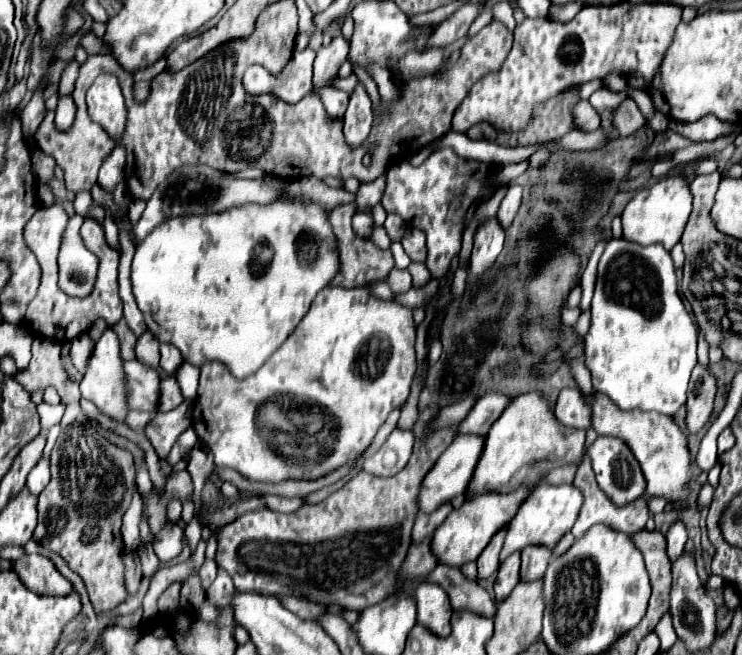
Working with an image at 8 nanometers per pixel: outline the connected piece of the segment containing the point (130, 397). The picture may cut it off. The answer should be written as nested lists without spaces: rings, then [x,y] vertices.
[[[125,361],[125,393],[129,409],[157,413],[159,401],[159,375],[141,361]]]

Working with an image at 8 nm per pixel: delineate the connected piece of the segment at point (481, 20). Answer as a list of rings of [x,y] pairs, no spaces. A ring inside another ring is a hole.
[[[483,9],[479,15],[477,15],[477,19],[471,23],[471,29],[469,29],[469,37],[473,37],[479,29],[483,29],[485,25],[489,25],[493,21],[493,13],[491,13],[491,9]]]

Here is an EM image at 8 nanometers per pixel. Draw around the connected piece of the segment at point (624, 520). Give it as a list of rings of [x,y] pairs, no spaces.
[[[585,457],[583,463],[579,465],[577,469],[577,475],[575,475],[575,487],[579,487],[585,495],[585,503],[581,507],[581,513],[579,513],[579,519],[575,521],[571,533],[575,539],[583,537],[585,531],[593,525],[605,525],[613,531],[621,531],[621,533],[627,533],[627,535],[633,535],[637,531],[643,531],[645,529],[645,523],[649,519],[649,513],[647,513],[647,505],[645,505],[645,499],[637,499],[637,503],[629,503],[629,507],[613,507],[613,503],[609,503],[609,499],[605,499],[605,493],[597,487],[597,481],[595,481],[595,475],[593,475],[593,469],[591,469],[591,459]]]

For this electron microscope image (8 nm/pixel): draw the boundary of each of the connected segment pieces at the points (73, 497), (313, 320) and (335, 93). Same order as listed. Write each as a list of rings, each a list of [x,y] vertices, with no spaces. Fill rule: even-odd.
[[[35,337],[29,369],[15,377],[25,389],[55,387],[65,405],[65,415],[59,423],[61,433],[51,451],[51,481],[37,503],[39,519],[33,539],[59,553],[67,565],[83,577],[95,611],[103,613],[115,609],[125,599],[119,529],[123,513],[131,503],[131,477],[135,475],[135,465],[127,449],[119,449],[95,429],[77,427],[77,395],[61,367],[59,351],[61,347],[57,341]]]
[[[325,287],[301,327],[249,379],[233,379],[221,363],[201,365],[195,421],[201,421],[205,431],[197,435],[209,445],[215,465],[231,467],[249,481],[319,479],[371,445],[387,415],[407,401],[413,373],[411,309],[397,301],[381,301],[363,287]],[[281,393],[305,397],[319,407],[319,419],[309,421],[309,435],[291,435],[287,441],[261,435],[257,411],[269,397]]]
[[[325,87],[325,91],[319,91],[319,97],[327,109],[327,113],[333,119],[343,119],[345,111],[347,111],[347,101],[349,101],[349,93],[333,89],[333,87]]]

